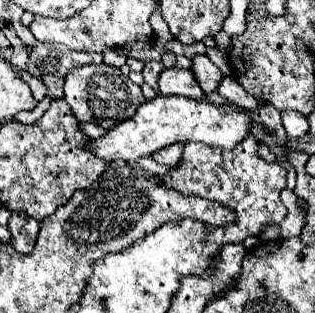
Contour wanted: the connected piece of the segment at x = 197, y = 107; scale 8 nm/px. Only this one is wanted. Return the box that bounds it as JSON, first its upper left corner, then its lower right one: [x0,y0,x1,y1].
[91,97,253,161]

